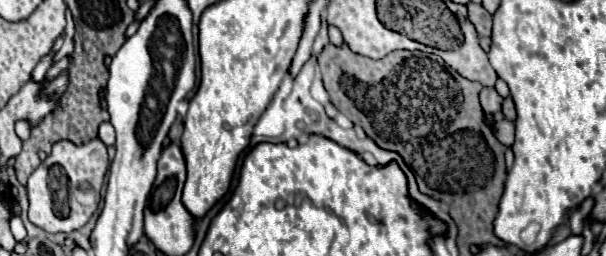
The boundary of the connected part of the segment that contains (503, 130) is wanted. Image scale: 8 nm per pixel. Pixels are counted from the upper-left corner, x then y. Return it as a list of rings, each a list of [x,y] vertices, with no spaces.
[[[498,120],[496,124],[494,124],[494,134],[496,134],[496,138],[504,144],[504,146],[510,146],[512,142],[514,142],[514,122],[510,122],[510,120]]]

